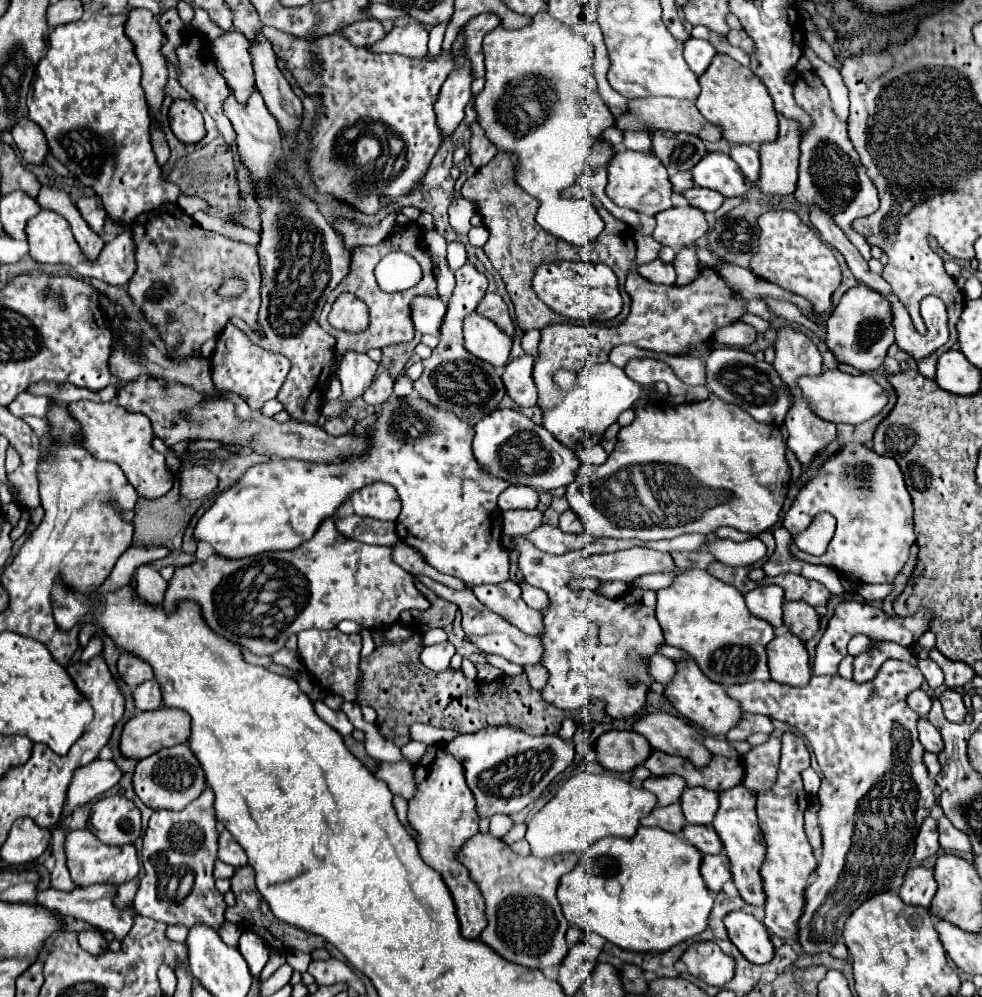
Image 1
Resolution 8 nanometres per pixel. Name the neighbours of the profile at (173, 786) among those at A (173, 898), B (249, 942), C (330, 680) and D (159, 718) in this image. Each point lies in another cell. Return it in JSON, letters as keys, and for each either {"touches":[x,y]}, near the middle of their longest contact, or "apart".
{"A":{"touches":[185,806]},"B":"apart","C":"apart","D":{"touches":[161,749]}}

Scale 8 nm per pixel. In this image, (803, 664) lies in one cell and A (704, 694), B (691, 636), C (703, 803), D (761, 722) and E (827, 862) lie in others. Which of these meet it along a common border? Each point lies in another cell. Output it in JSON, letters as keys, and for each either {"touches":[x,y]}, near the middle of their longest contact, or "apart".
{"A":"apart","B":{"touches":[766,657]},"C":"apart","D":"apart","E":{"touches":[791,685]}}

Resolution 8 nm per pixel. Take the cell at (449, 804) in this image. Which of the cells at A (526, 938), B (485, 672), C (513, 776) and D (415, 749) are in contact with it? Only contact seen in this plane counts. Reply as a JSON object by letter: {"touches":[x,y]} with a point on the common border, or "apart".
{"A":{"touches":[474,882]},"B":"apart","C":{"touches":[465,780]},"D":{"touches":[423,755]}}

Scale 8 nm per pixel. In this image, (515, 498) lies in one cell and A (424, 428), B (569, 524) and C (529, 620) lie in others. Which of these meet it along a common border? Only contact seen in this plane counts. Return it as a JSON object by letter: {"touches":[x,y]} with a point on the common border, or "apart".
{"A":{"touches":[497,498]},"B":"apart","C":"apart"}

